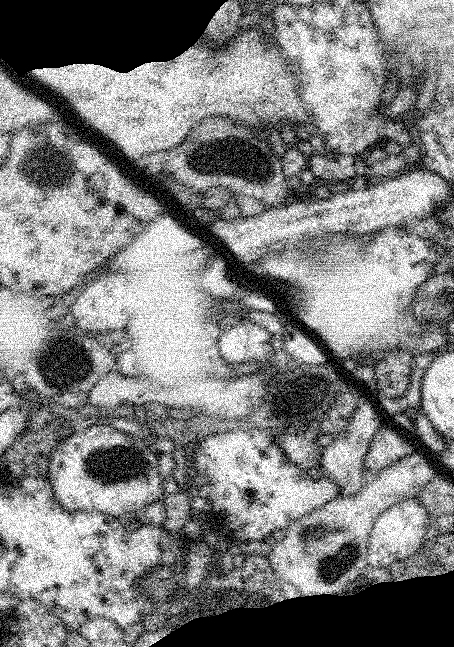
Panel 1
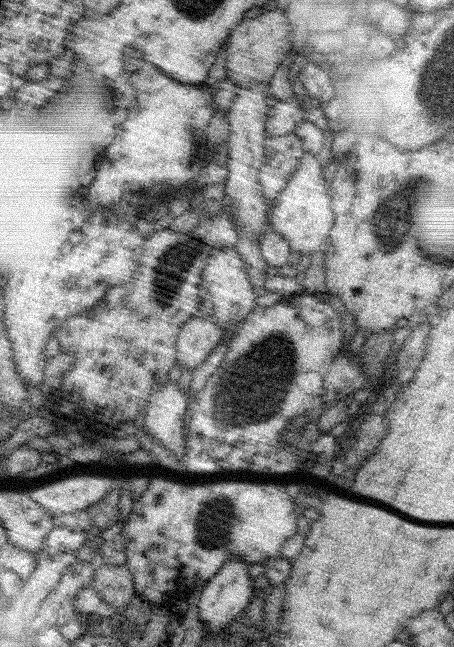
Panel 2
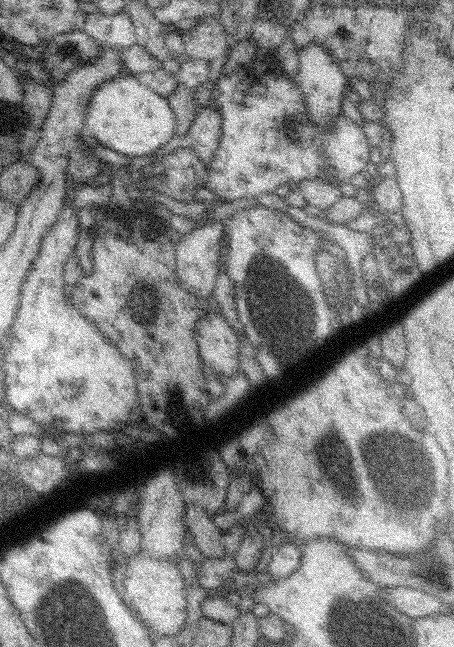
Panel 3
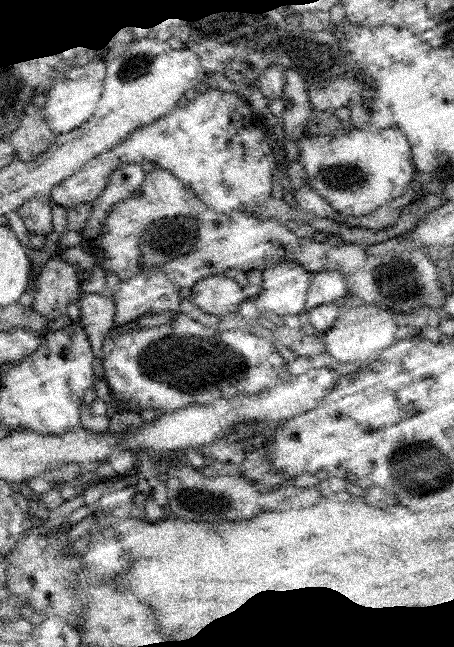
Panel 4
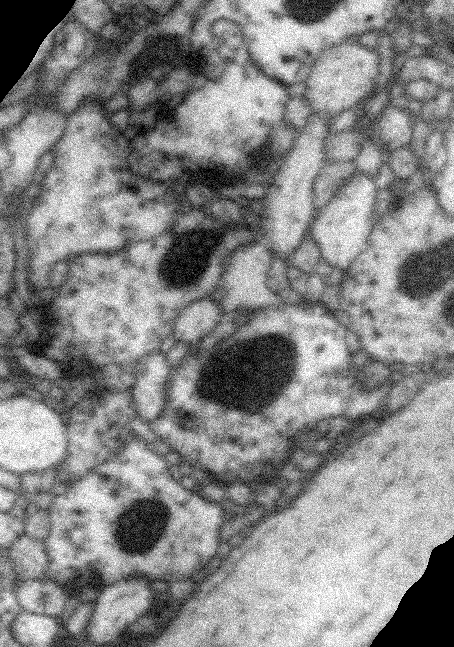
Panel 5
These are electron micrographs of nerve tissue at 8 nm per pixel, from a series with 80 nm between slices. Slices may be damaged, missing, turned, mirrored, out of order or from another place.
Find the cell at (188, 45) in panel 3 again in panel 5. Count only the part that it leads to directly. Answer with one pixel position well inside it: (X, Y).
(28, 555)

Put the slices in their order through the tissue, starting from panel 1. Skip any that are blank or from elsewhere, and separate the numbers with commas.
1, 4, 3, 2, 5

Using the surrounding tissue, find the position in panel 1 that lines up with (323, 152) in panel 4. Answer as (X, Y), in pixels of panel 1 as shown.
(140, 489)

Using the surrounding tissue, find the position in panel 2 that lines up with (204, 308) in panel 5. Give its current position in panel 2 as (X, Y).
(199, 330)

